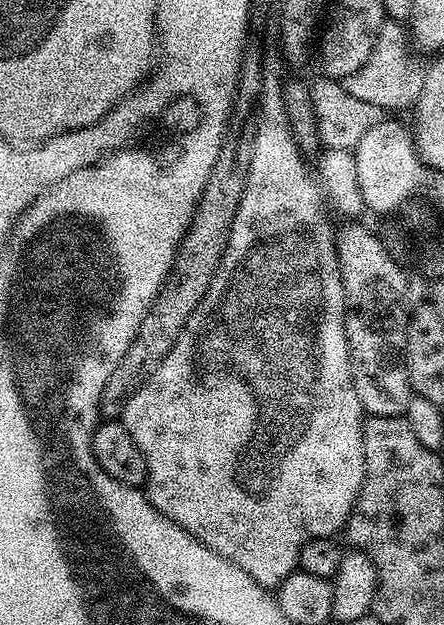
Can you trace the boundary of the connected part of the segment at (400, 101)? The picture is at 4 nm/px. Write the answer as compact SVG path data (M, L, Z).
M386 20L384 26L381 27L379 37L376 39L375 49L371 51L371 57L367 63L356 72L356 74L349 76L343 82L347 93L351 97L355 97L356 100L370 102L371 105L375 105L382 111L388 111L391 109L397 112L397 109L405 109L407 107L412 108L419 97L419 93L422 91L422 81L424 79L424 64L419 63L413 58L411 51L412 46L407 38L407 33L404 26L400 23L396 23L393 20Z

